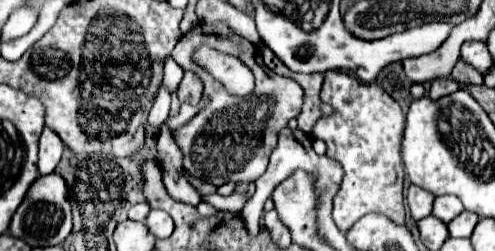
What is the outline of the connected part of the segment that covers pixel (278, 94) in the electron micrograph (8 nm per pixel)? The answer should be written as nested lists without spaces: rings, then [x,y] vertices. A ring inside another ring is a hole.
[[[218,23],[206,29],[210,33],[202,33],[200,25],[192,27],[172,51],[174,61],[186,71],[194,71],[204,81],[204,93],[210,95],[210,105],[204,111],[200,111],[192,121],[188,121],[184,127],[174,131],[176,141],[180,141],[180,149],[184,149],[184,169],[190,175],[200,177],[218,187],[228,181],[234,183],[256,181],[268,167],[268,159],[272,149],[276,147],[280,129],[284,129],[290,119],[298,117],[304,103],[304,91],[294,79],[280,77],[274,71],[270,71],[262,63],[260,51],[246,39],[234,35],[228,27]],[[202,45],[208,45],[216,51],[228,51],[230,55],[238,57],[256,77],[254,91],[242,99],[238,95],[230,95],[222,87],[222,83],[218,83],[210,73],[200,69],[198,63],[194,61],[194,53]],[[220,119],[234,119],[234,123],[220,125]]]

